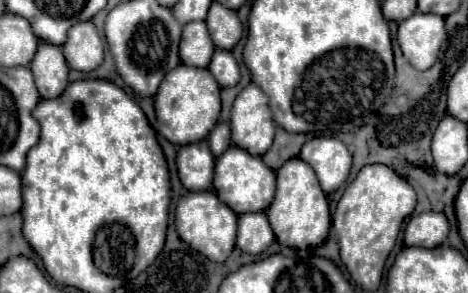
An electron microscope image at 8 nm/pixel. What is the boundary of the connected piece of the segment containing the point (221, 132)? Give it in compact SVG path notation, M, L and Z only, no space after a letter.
M221 122L215 126L215 130L209 134L209 146L213 156L223 154L223 150L227 150L227 146L231 146L231 128L229 124Z

